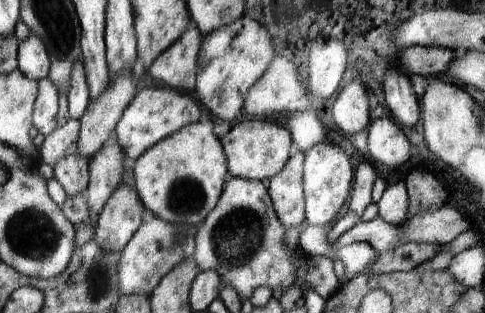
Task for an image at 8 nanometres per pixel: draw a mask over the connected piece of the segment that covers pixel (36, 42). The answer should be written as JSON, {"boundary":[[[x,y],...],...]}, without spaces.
{"boundary":[[[30,33],[28,38],[19,42],[16,59],[17,68],[27,78],[39,82],[48,77],[50,69],[48,52],[44,48],[43,41],[36,34]]]}

